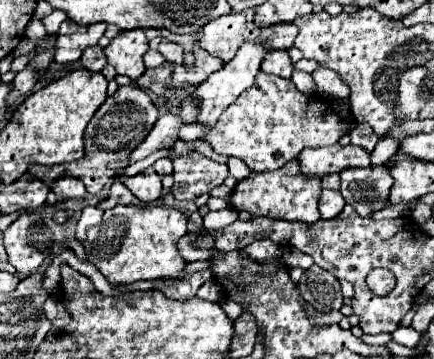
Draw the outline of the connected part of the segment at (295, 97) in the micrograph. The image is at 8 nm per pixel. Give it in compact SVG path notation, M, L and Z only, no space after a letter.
M259 73L255 83L243 91L235 103L223 111L215 127L203 127L203 123L189 123L179 131L181 141L203 139L211 143L217 153L243 159L251 171L275 171L287 161L295 159L305 147L335 145L343 135L345 125L337 111L325 109L315 97L301 93L291 79Z

